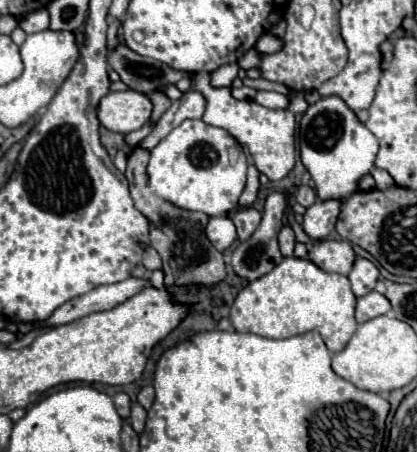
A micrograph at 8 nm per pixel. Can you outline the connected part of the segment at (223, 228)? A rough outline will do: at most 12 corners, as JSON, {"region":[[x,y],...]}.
{"region":[[210,217],[206,237],[218,251],[236,241],[230,217]]}

